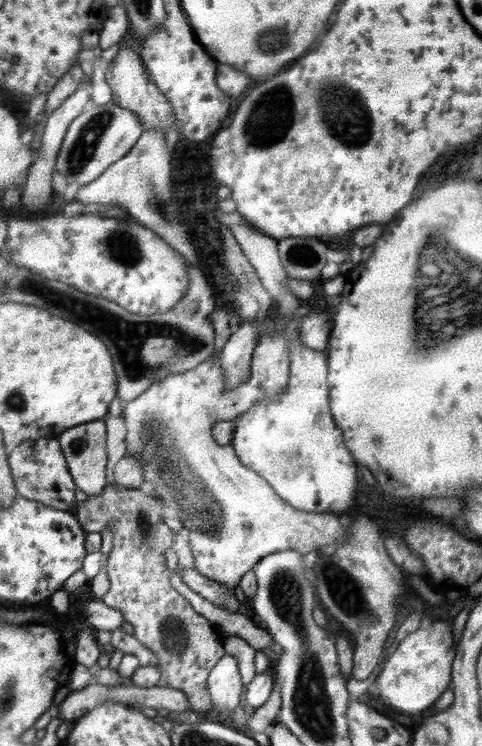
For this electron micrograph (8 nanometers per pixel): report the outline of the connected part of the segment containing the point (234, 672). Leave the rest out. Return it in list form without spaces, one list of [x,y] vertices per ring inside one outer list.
[[[227,653],[207,676],[207,689],[213,708],[225,723],[232,723],[232,714],[243,700],[245,686],[240,679],[236,658]]]

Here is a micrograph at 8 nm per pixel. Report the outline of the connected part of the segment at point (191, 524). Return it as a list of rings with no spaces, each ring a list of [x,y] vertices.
[[[283,329],[272,332],[272,334],[261,333],[261,337],[253,350],[248,380],[237,387],[231,389],[225,387],[225,372],[220,364],[218,354],[214,354],[208,357],[205,361],[202,361],[198,366],[191,368],[189,371],[164,377],[160,382],[155,382],[153,385],[150,385],[144,392],[142,392],[142,394],[139,394],[132,400],[132,402],[122,404],[122,414],[127,428],[127,435],[125,436],[127,454],[143,458],[145,465],[143,468],[143,478],[151,481],[155,485],[155,494],[167,505],[168,510],[172,510],[183,522],[183,525],[187,530],[189,545],[194,557],[194,569],[210,580],[221,582],[230,590],[234,590],[242,580],[242,575],[252,569],[261,558],[268,556],[268,553],[272,554],[289,549],[304,556],[308,552],[312,552],[312,550],[319,550],[319,546],[328,546],[328,544],[336,544],[336,542],[345,542],[345,538],[347,538],[347,528],[343,519],[330,512],[304,512],[303,510],[292,508],[292,506],[274,492],[274,489],[264,480],[264,478],[253,470],[250,470],[247,466],[244,466],[243,463],[239,461],[232,445],[222,446],[210,436],[210,430],[212,430],[212,425],[215,422],[218,422],[219,420],[232,421],[235,418],[238,418],[238,415],[241,415],[252,408],[252,406],[260,404],[262,399],[269,399],[270,397],[276,396],[287,387],[289,381],[289,346],[287,344],[289,344],[289,342],[285,338],[287,338],[287,334]]]

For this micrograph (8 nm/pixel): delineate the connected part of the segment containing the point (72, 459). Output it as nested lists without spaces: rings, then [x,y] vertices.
[[[103,419],[85,422],[64,430],[57,438],[76,486],[88,494],[100,494],[109,480],[107,476],[107,428]]]

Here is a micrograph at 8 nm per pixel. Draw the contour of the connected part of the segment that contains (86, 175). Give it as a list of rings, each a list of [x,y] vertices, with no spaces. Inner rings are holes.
[[[112,101],[104,106],[90,105],[68,127],[57,157],[56,170],[64,174],[67,185],[85,186],[96,180],[111,164],[124,158],[143,131],[140,119],[131,110]]]

